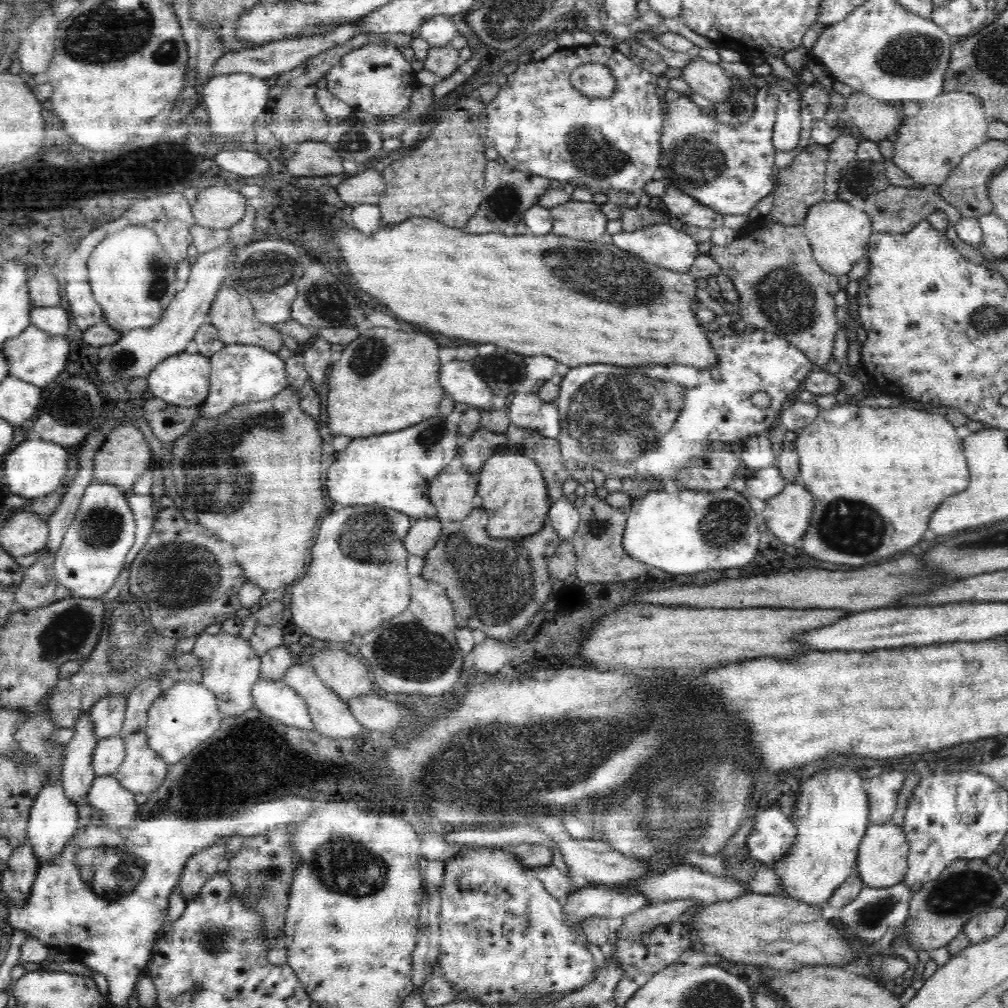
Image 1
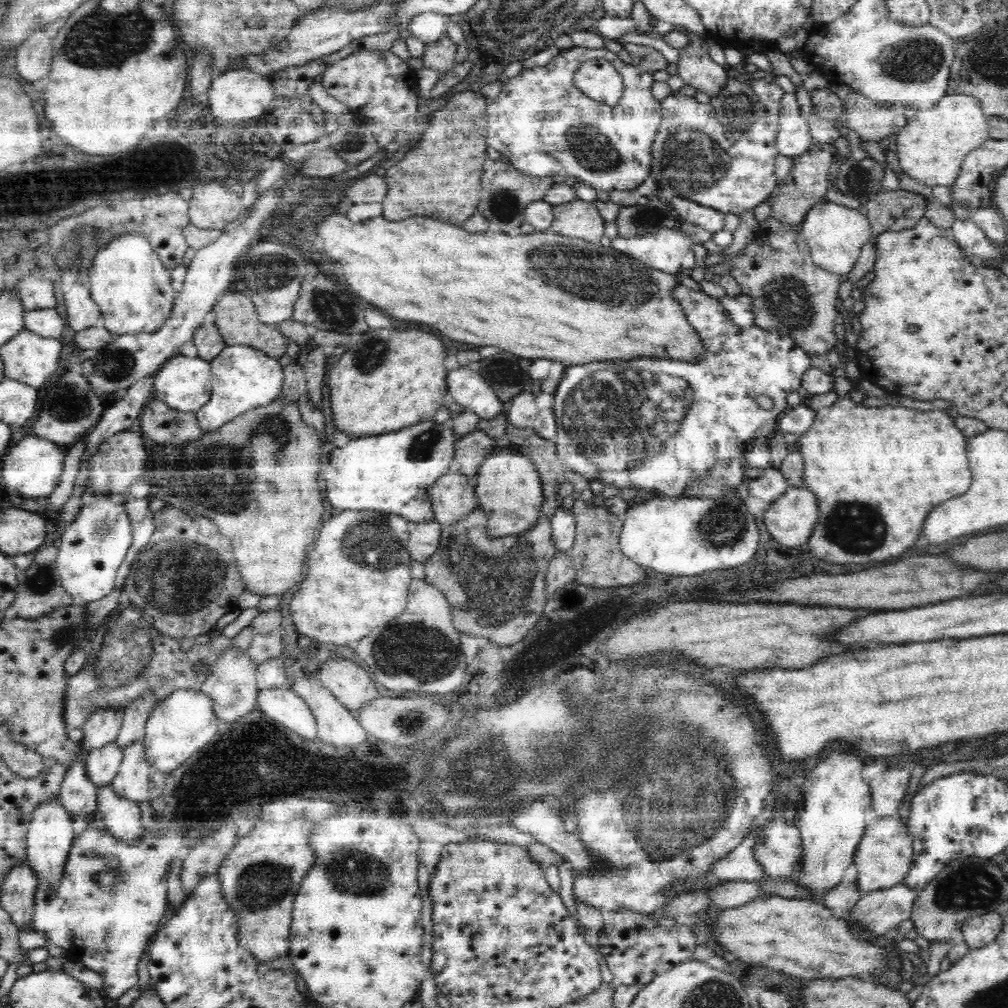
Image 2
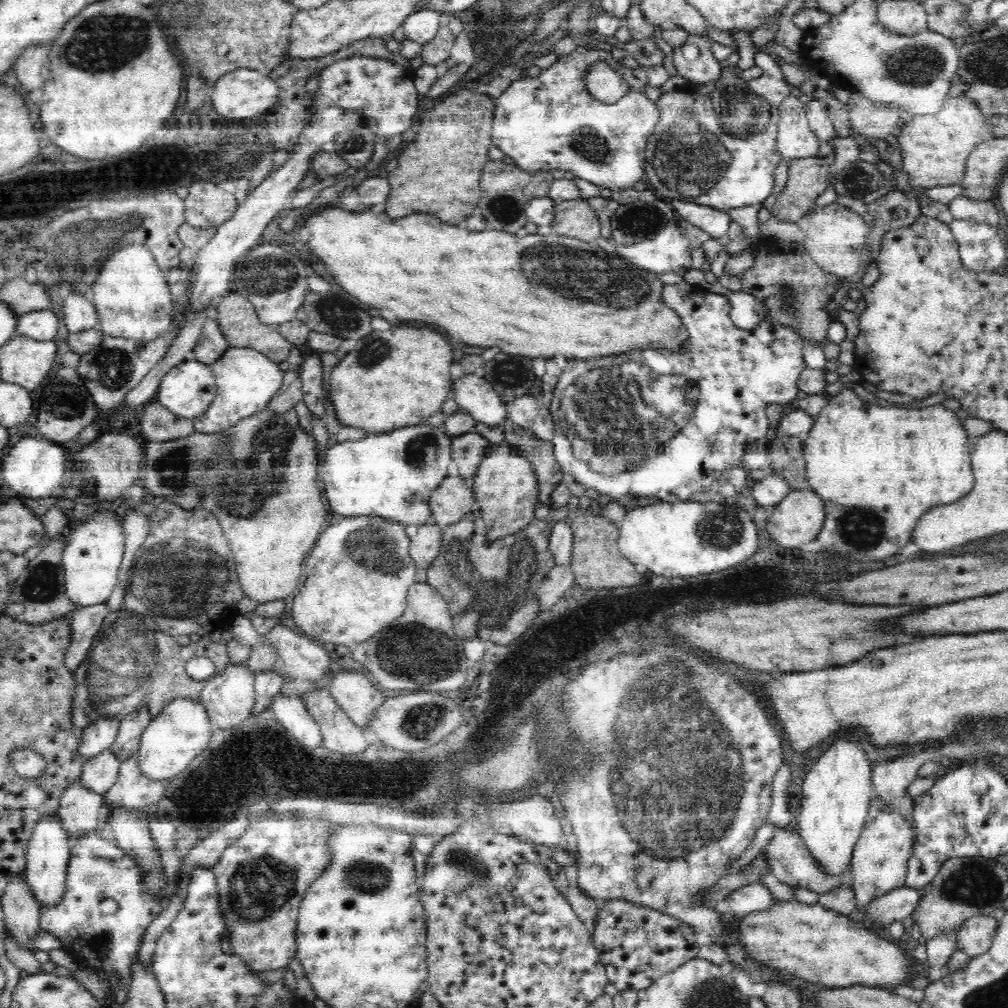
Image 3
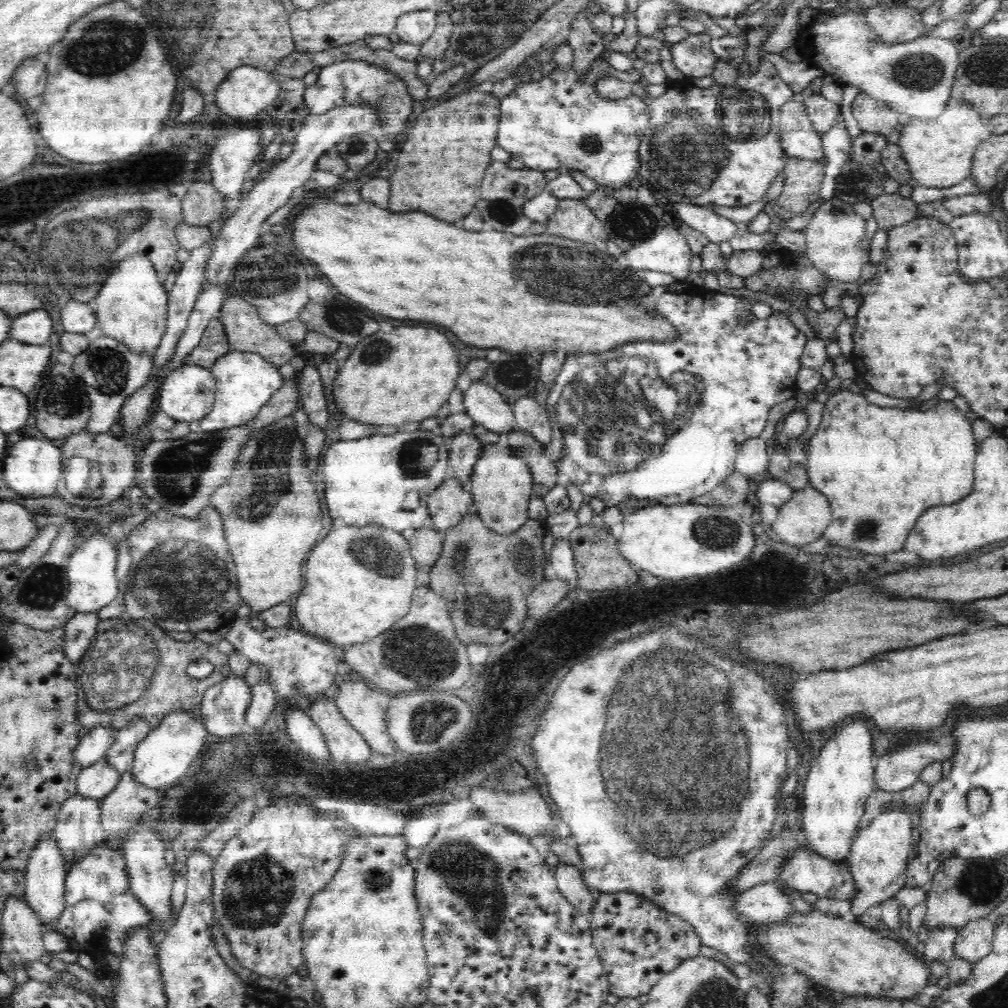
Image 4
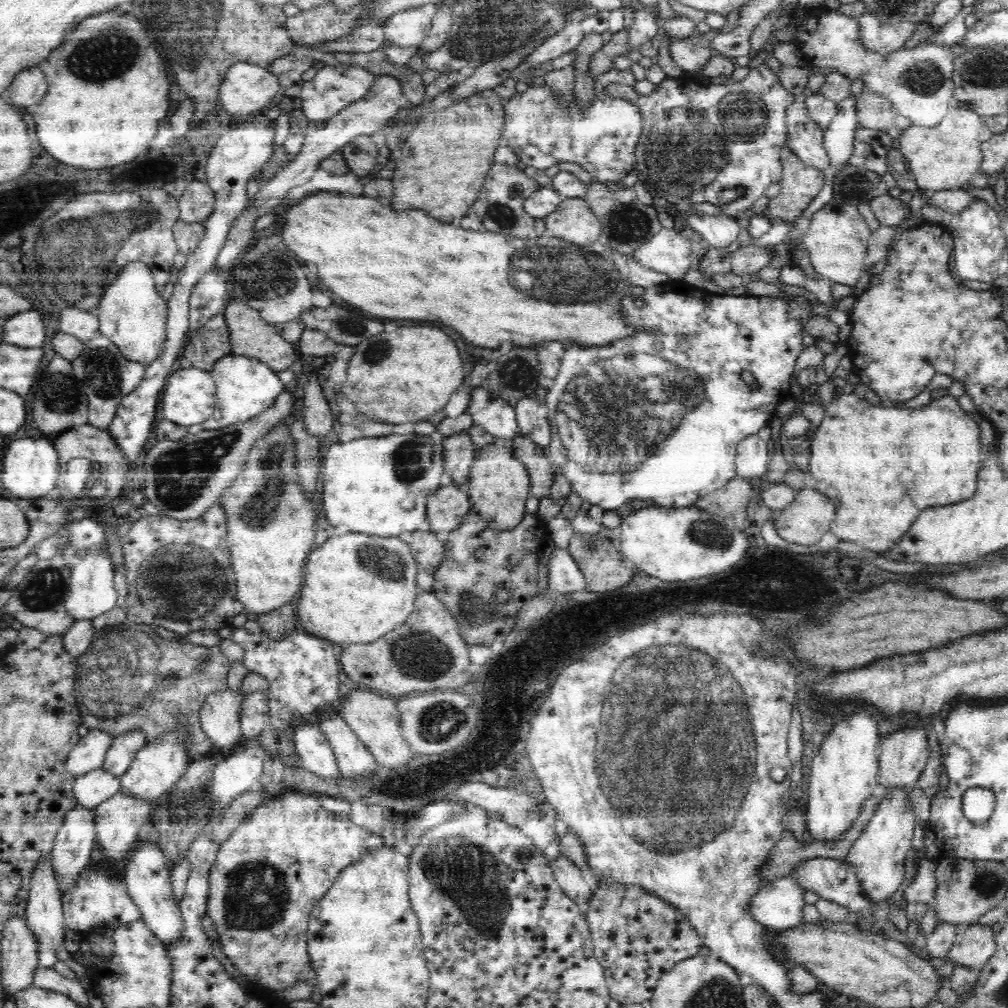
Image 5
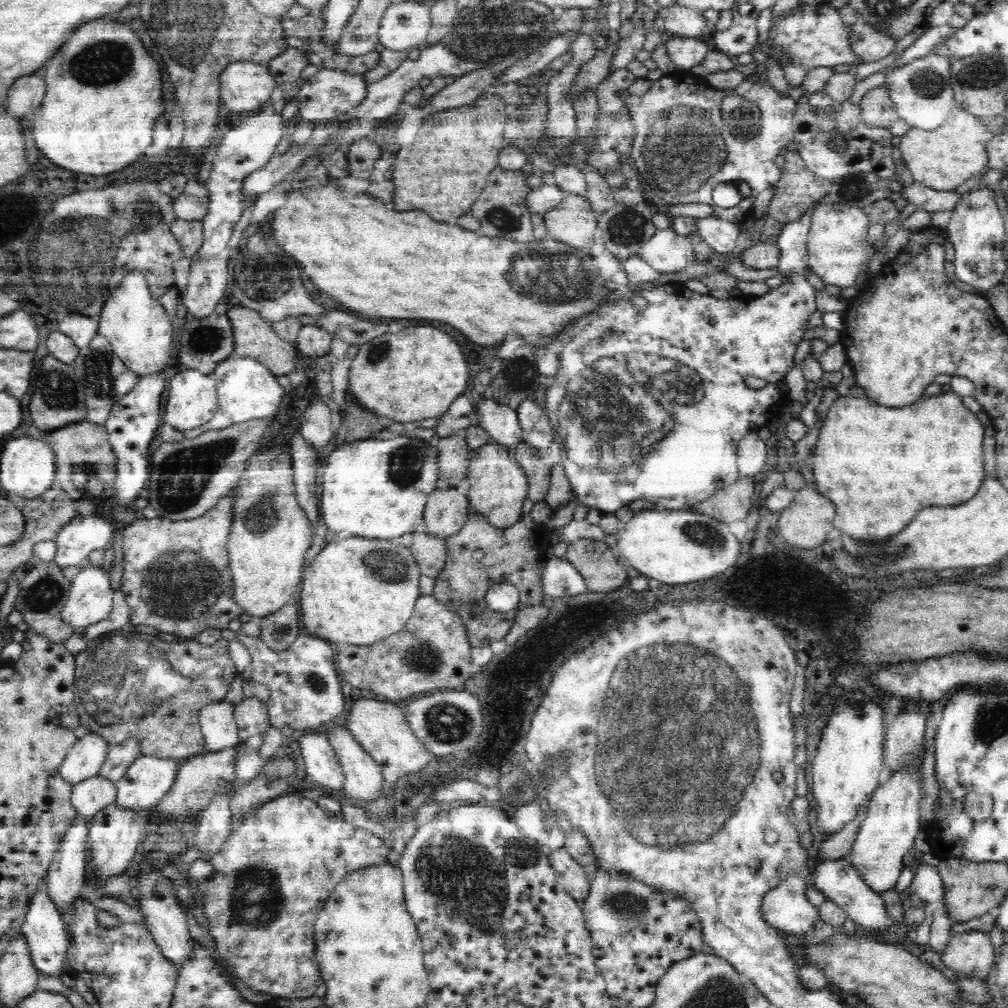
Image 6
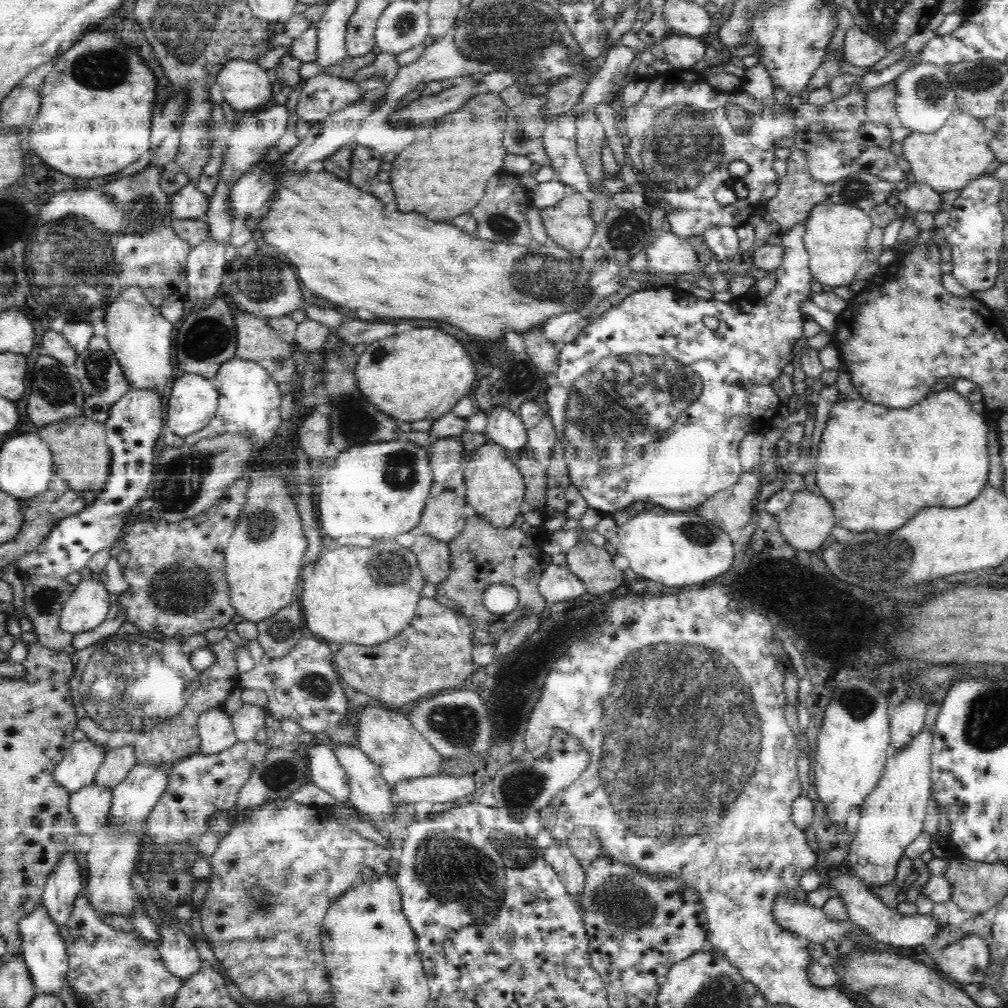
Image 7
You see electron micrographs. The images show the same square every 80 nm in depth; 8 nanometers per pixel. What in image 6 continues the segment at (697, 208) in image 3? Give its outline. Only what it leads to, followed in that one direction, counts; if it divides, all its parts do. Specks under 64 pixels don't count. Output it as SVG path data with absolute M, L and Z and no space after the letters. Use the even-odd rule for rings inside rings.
M712 216L702 218L698 222L698 234L718 254L733 252L741 229L741 224Z

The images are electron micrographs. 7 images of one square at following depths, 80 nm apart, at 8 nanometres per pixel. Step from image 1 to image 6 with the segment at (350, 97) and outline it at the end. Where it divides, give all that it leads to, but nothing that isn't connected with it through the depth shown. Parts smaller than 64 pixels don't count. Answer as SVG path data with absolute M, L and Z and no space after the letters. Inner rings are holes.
M320 66L319 71L307 78L299 90L299 116L314 124L346 116L366 98L367 86L361 74L348 74Z

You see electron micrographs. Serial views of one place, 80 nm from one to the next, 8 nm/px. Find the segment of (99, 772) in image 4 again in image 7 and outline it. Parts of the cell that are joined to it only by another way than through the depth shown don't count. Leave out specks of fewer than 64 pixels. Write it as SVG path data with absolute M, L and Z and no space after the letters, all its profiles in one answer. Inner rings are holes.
M93 782L70 795L69 811L75 820L79 834L96 834L112 804L113 789L104 788Z

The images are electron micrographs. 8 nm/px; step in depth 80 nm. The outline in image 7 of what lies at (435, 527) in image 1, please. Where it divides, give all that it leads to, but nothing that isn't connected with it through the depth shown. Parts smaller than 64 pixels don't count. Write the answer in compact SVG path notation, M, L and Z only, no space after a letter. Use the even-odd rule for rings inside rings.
M424 533L415 538L410 549L417 556L425 581L438 586L448 579L451 567L450 547L447 542Z

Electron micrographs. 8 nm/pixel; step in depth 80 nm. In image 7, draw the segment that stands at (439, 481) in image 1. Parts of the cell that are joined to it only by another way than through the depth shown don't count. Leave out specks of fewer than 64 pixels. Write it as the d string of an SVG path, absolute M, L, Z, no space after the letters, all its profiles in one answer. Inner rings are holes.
M446 489L439 496L429 498L419 524L426 535L448 543L464 530L467 521L465 506L465 498Z

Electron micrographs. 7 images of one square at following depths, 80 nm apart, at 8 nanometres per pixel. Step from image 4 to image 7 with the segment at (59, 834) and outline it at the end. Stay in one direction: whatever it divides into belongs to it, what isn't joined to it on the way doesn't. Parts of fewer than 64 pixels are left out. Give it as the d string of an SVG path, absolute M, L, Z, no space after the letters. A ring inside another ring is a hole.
M70 850L60 856L60 862L48 876L41 900L43 907L48 910L48 917L51 917L56 925L68 923L81 888L83 887L76 852Z

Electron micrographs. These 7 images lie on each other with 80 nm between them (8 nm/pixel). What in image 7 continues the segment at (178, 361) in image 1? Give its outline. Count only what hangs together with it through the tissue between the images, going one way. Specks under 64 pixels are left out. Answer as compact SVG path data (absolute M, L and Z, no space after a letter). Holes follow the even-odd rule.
M179 373L172 379L171 388L166 392L169 398L164 428L180 437L188 437L206 427L217 411L219 394L212 378L199 374Z

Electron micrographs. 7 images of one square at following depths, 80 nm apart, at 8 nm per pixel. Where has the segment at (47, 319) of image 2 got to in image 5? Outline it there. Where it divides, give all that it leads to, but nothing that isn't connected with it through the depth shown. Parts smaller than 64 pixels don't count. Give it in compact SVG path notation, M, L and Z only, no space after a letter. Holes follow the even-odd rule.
M32 309L16 313L5 319L2 340L22 348L41 347L46 338L44 316Z

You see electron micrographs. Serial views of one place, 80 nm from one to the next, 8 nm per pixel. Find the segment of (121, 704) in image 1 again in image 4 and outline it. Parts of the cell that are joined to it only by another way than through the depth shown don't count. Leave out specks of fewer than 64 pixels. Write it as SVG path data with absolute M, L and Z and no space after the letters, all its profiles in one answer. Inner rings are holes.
M96 726L79 740L74 749L74 762L80 769L92 766L105 758L107 750L116 740L117 730L114 727Z

